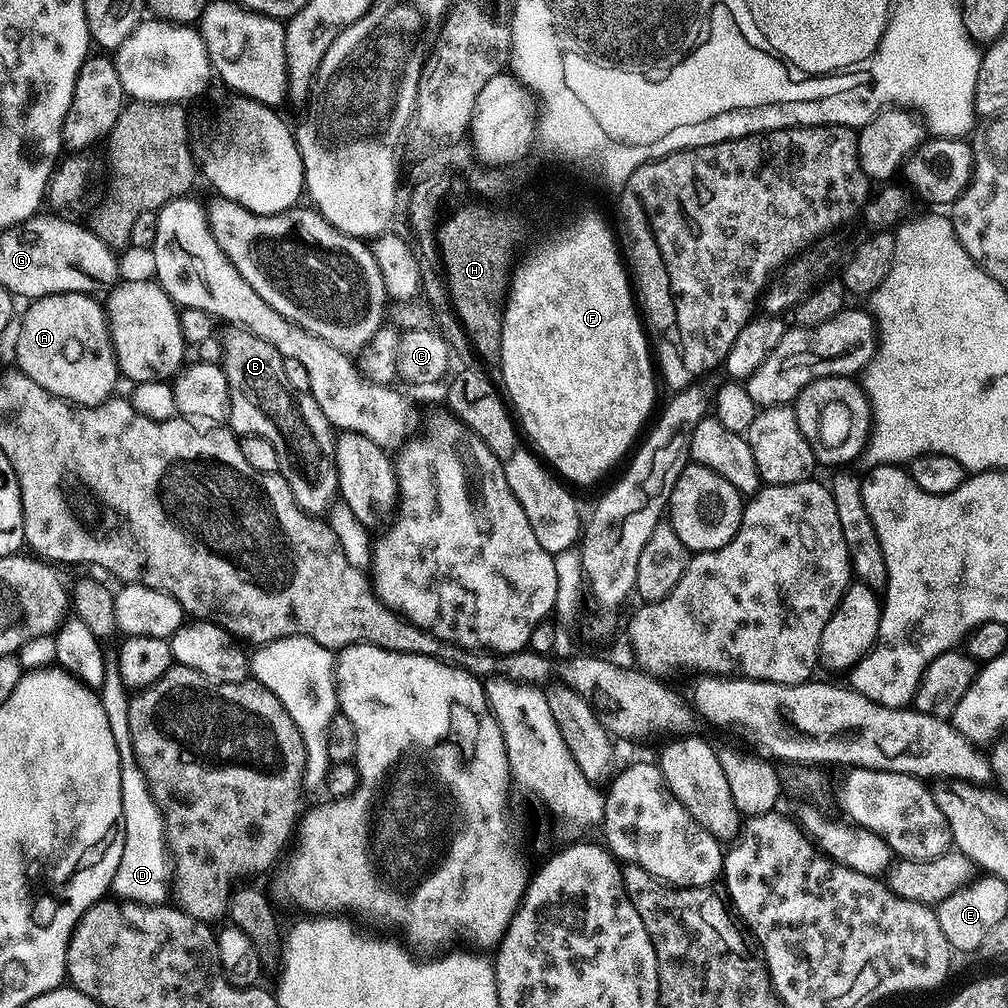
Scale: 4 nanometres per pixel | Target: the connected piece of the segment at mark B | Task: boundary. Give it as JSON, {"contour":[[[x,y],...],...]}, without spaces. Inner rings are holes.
{"contour":[[[232,326],[229,332],[222,336],[223,357],[222,367],[228,383],[228,399],[230,407],[226,417],[231,431],[236,434],[255,434],[266,438],[266,442],[274,445],[278,450],[280,459],[279,475],[290,486],[298,506],[303,512],[313,514],[327,513],[338,496],[336,483],[336,441],[334,428],[329,424],[318,402],[314,400],[311,392],[295,392],[286,378],[284,369],[284,357],[270,342],[258,338],[252,332],[242,327]]]}

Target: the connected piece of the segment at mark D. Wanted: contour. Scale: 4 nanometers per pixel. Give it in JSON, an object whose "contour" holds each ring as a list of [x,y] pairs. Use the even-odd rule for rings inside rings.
{"contour":[[[112,658],[105,663],[104,681],[98,690],[102,710],[106,710],[106,722],[110,722],[110,734],[118,746],[118,762],[122,778],[122,818],[124,819],[124,841],[122,862],[114,870],[113,897],[134,904],[162,904],[170,896],[170,856],[166,851],[164,819],[148,790],[148,783],[134,758],[130,722],[128,721],[129,691],[120,678],[120,661]]]}

